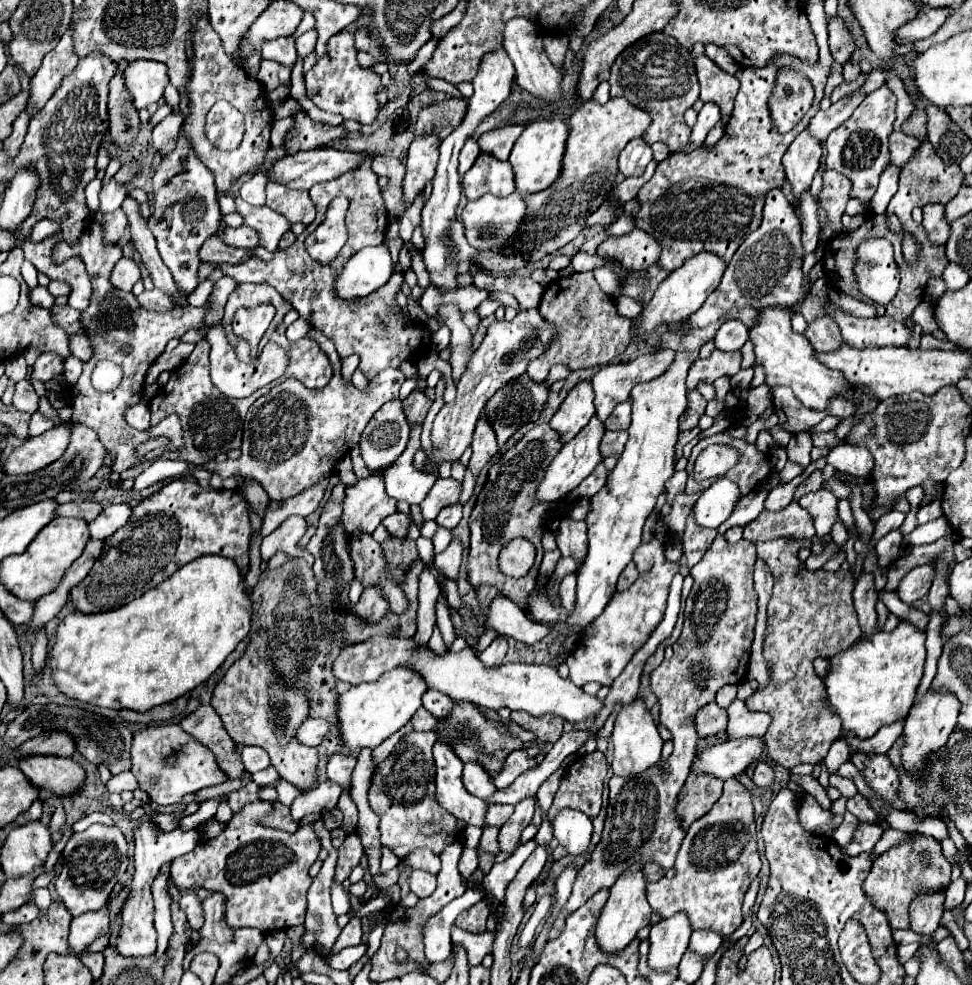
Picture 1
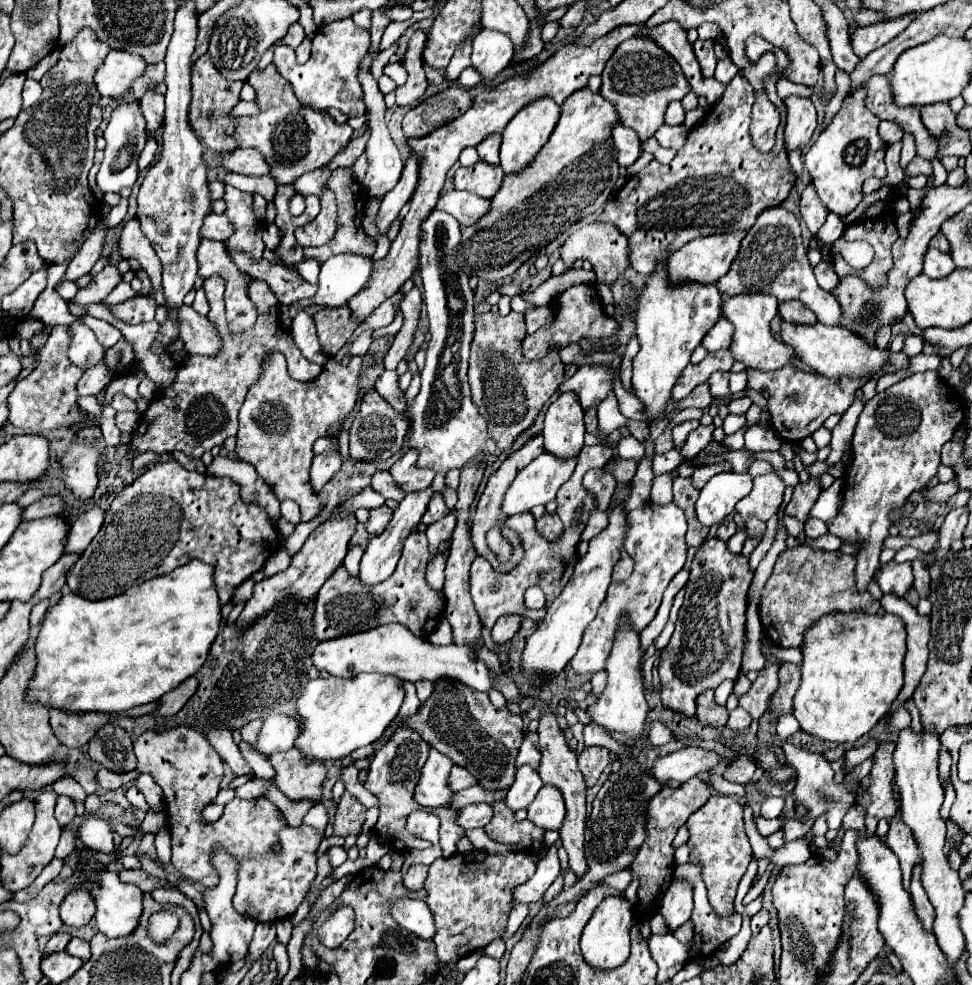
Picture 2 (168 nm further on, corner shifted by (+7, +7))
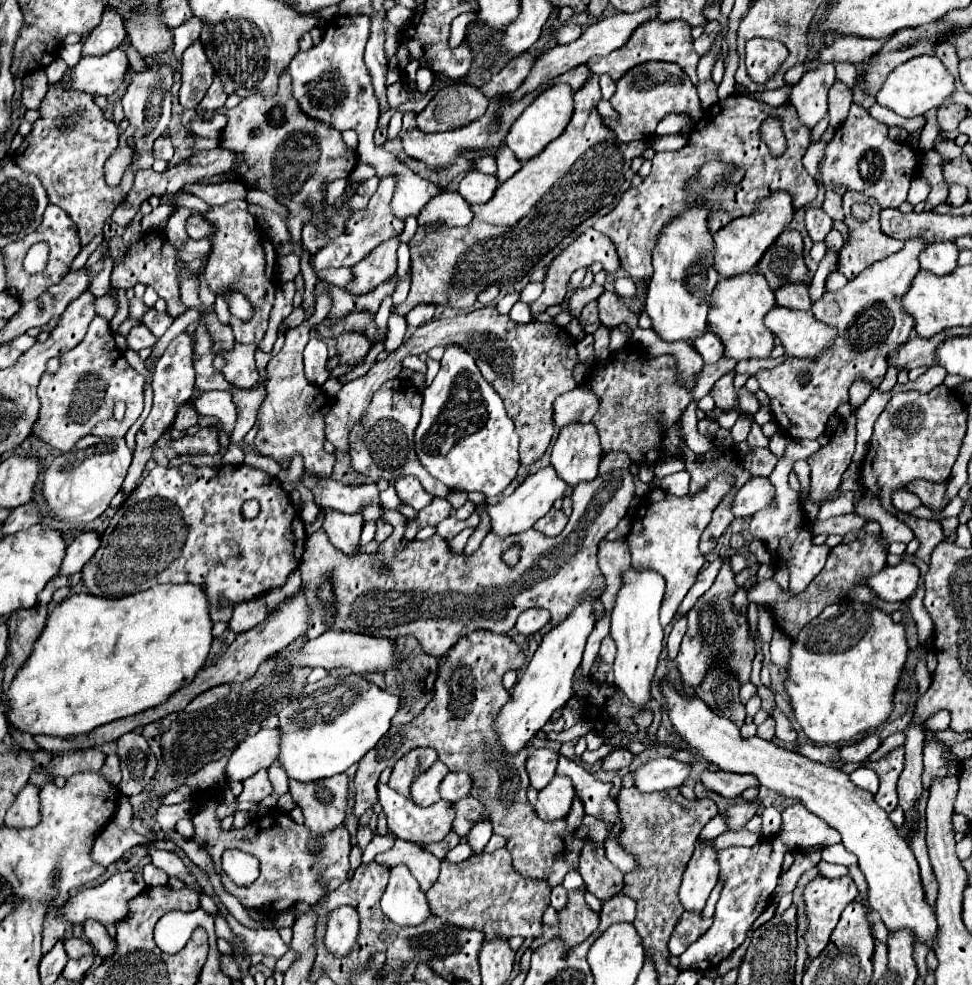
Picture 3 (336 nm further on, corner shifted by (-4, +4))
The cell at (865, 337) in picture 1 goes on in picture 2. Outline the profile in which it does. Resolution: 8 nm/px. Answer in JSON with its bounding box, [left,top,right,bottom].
[716,206,840,326]

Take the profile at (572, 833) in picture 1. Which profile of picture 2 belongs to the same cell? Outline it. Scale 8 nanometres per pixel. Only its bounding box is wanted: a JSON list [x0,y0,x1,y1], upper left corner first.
[528,784,566,830]

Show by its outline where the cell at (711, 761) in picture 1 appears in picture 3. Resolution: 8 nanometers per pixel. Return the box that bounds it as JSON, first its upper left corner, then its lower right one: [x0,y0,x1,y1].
[635,757,691,793]

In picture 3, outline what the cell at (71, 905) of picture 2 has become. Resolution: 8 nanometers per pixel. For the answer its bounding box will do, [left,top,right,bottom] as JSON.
[83,919,115,959]

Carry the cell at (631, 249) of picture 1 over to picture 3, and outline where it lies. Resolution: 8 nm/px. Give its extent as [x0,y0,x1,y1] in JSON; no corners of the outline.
[531,229,619,319]

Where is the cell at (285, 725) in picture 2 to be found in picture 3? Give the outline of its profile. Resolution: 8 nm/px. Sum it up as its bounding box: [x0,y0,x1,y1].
[227,729,279,781]

